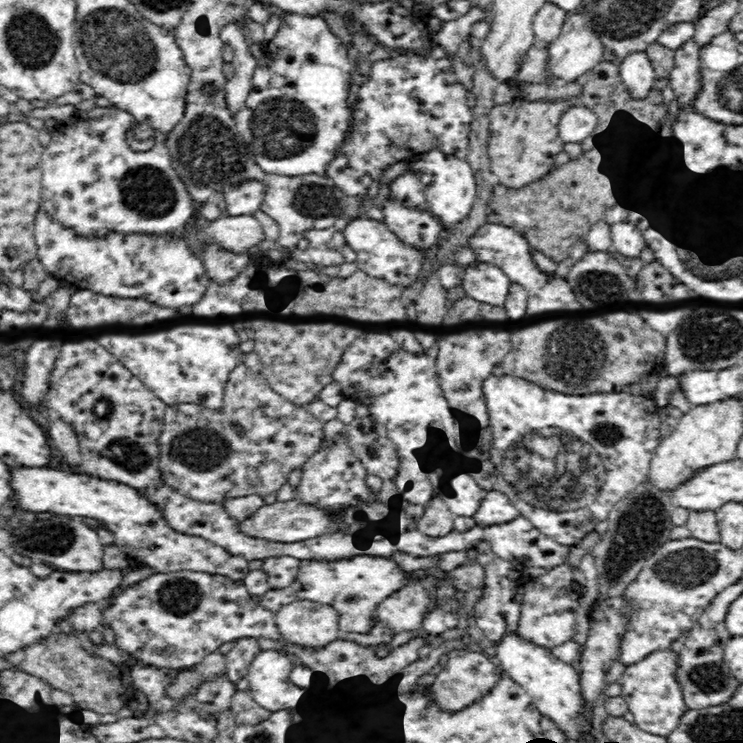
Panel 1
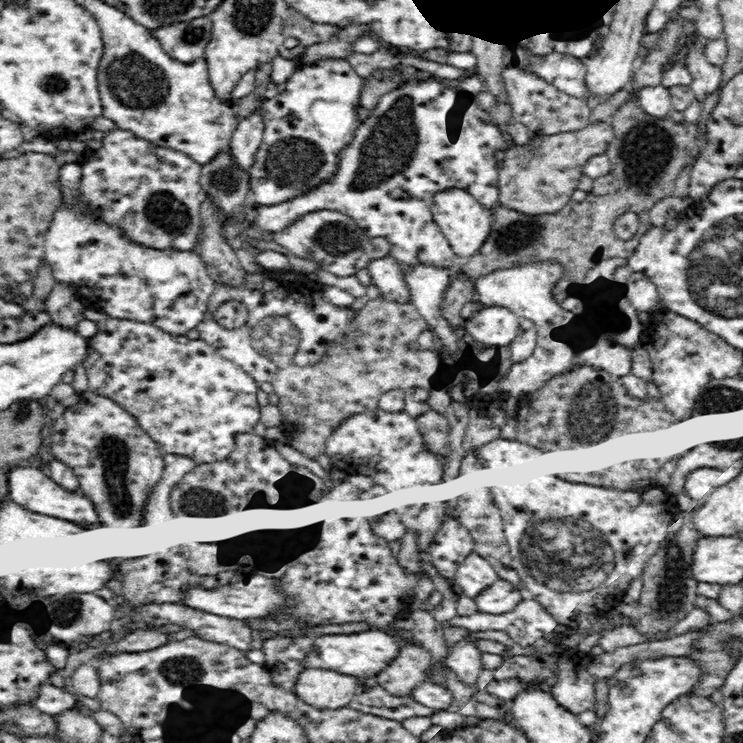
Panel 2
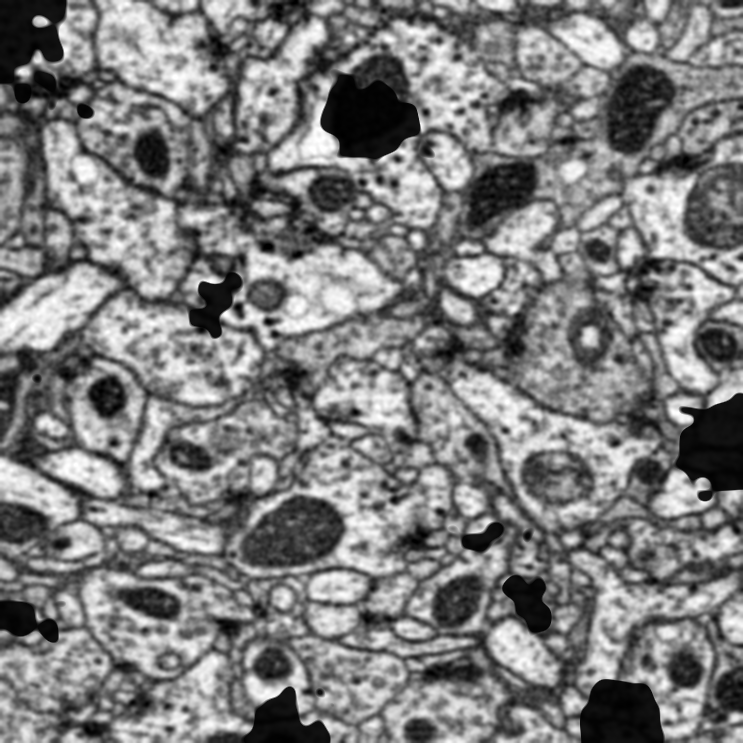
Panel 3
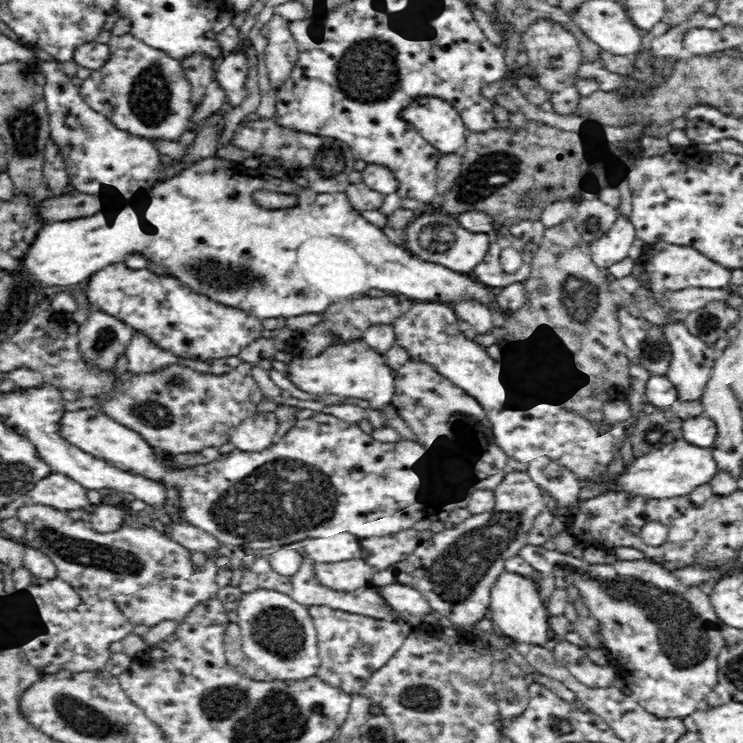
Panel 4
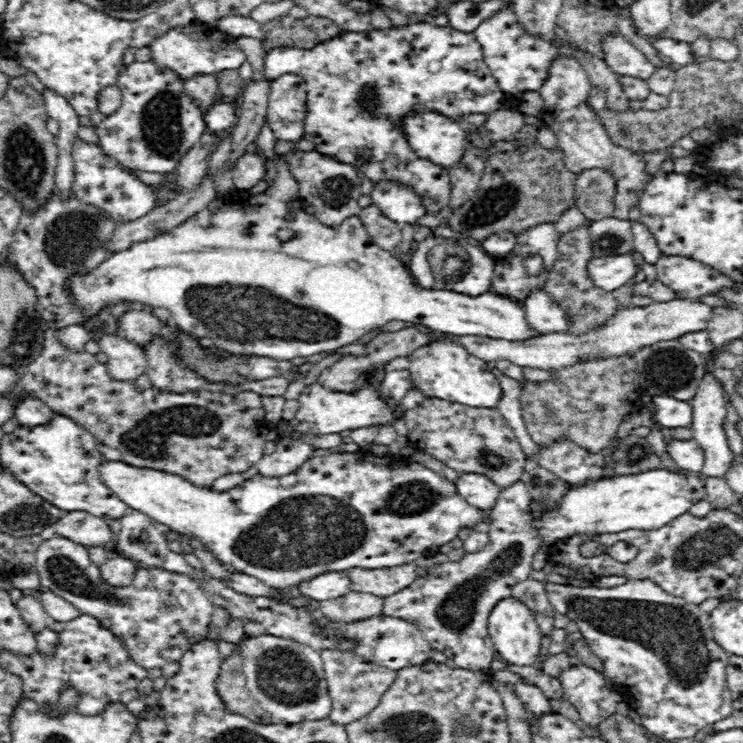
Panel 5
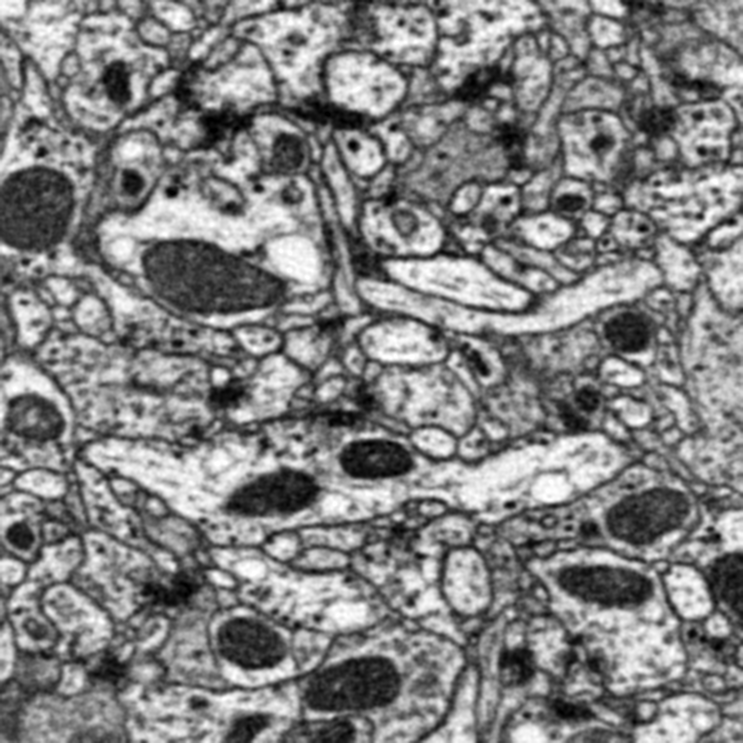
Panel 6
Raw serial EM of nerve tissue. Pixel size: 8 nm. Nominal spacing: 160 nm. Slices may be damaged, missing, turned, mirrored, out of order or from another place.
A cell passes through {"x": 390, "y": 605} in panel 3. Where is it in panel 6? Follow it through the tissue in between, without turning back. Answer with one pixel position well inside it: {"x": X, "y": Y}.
{"x": 349, "y": 537}

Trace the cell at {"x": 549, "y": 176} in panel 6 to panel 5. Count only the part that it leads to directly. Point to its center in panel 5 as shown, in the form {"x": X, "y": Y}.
{"x": 589, "y": 307}

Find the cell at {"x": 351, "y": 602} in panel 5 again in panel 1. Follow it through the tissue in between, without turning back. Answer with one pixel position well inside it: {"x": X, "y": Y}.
{"x": 309, "y": 625}

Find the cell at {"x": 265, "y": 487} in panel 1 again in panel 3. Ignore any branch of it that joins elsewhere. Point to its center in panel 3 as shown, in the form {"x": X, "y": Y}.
{"x": 208, "y": 461}

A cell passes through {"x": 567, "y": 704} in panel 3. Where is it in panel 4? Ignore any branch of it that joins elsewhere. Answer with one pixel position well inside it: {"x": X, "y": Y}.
{"x": 573, "y": 658}

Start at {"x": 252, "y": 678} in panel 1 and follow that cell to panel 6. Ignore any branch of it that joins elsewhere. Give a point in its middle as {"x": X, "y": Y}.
{"x": 252, "y": 651}

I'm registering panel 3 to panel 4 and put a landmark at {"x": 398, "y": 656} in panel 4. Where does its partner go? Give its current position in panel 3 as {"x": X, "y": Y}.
{"x": 400, "y": 692}

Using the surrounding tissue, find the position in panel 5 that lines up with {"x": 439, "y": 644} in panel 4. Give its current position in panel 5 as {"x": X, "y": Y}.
{"x": 441, "y": 679}

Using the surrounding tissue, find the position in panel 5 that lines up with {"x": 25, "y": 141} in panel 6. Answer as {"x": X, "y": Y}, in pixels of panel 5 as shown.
{"x": 73, "y": 176}

